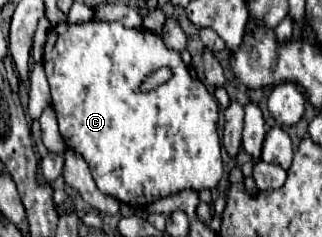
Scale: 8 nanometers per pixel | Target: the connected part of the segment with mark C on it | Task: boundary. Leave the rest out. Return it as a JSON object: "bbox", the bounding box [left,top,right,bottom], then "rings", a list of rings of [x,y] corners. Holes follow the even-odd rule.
{"bbox":[43,19,223,209],"rings":[[[91,19],[87,23],[77,23],[77,25],[63,21],[63,23],[59,23],[59,25],[49,29],[47,43],[45,43],[45,49],[43,49],[43,67],[45,67],[45,73],[47,73],[49,87],[51,87],[51,99],[53,99],[51,105],[53,105],[55,113],[57,113],[61,137],[63,137],[65,145],[67,145],[67,149],[71,149],[73,153],[81,155],[87,161],[87,165],[91,169],[91,175],[93,175],[93,181],[97,183],[101,193],[105,193],[109,197],[115,197],[117,201],[127,203],[133,209],[145,209],[151,203],[155,203],[157,199],[163,199],[163,197],[173,195],[173,193],[179,193],[183,189],[193,189],[193,191],[213,189],[221,181],[221,177],[223,177],[223,161],[221,161],[221,141],[219,141],[219,135],[217,135],[217,117],[219,117],[217,101],[205,89],[203,83],[199,83],[199,81],[189,77],[189,71],[187,71],[187,65],[181,59],[181,53],[173,51],[173,49],[167,49],[159,35],[155,35],[155,33],[151,33],[147,29],[123,27],[119,21],[97,21],[97,19]],[[161,67],[169,67],[173,71],[171,79],[167,83],[159,85],[157,89],[153,89],[149,93],[143,93],[139,89],[141,81],[147,75],[151,75],[153,71],[161,69]]]}

